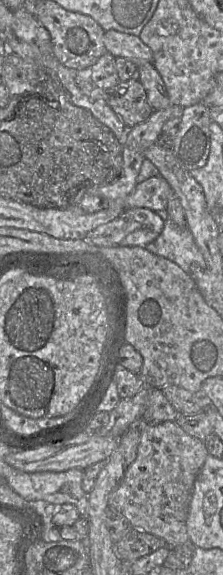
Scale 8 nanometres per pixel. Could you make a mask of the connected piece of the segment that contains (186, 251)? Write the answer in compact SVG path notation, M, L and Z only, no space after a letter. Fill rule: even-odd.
M170 218L165 220L159 236L145 247L152 253L175 262L189 275L192 263L197 263L202 269L207 268L189 228L179 227Z

